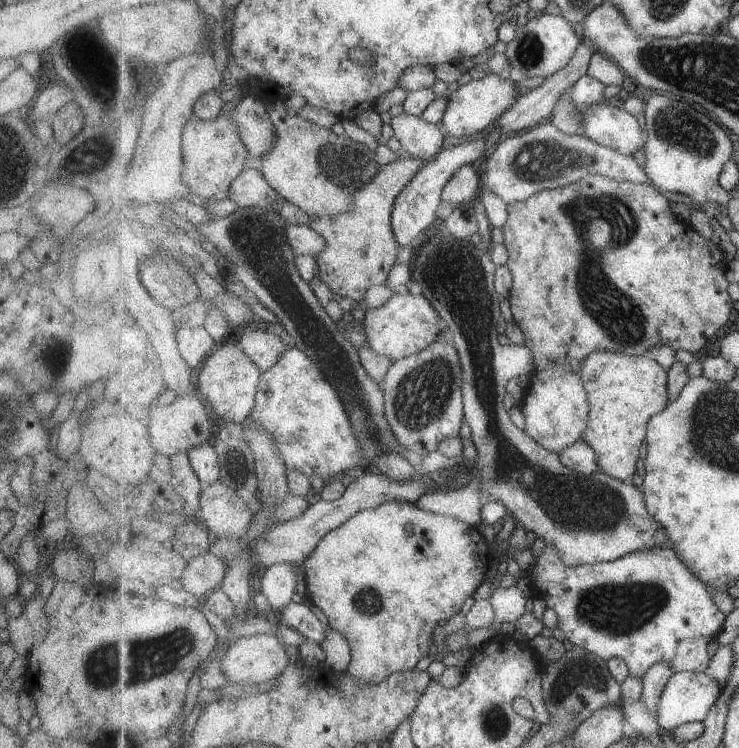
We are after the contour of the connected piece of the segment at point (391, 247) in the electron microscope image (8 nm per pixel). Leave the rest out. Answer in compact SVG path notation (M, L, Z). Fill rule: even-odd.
M399 156L394 162L383 166L380 172L367 182L359 191L352 195L350 209L345 213L325 217L311 217L311 226L326 241L326 250L320 253L317 260L320 264L319 277L323 283L336 294L350 299L352 303L368 294L369 288L377 284L384 284L397 262L397 254L403 247L394 234L392 226L392 211L397 196L406 188L417 172L429 161L423 161L413 156Z

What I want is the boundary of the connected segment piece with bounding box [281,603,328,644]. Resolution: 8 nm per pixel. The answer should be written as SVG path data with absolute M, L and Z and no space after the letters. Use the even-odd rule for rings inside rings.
M290 604L281 610L282 623L311 641L321 644L328 640L328 630L317 614L304 604Z

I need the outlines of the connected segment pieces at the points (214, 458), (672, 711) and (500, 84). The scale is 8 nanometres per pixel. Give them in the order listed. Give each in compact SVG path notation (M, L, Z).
M214 442L193 447L189 451L189 456L193 469L202 481L203 490L207 489L214 481L220 480L220 457Z
M675 672L657 703L656 716L660 727L667 732L671 732L683 724L705 720L709 710L711 710L711 706L717 702L722 690L723 687L711 676L708 676L706 672Z
M490 72L481 80L471 80L468 84L460 86L447 98L448 107L441 121L446 135L465 139L485 131L498 120L497 118L501 119L524 92L524 90L518 91L509 79L503 79Z

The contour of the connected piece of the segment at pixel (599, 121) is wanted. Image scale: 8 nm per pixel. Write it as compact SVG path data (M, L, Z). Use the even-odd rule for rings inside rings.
M606 102L580 109L586 117L584 134L597 144L612 147L627 157L647 150L648 134L633 114Z

